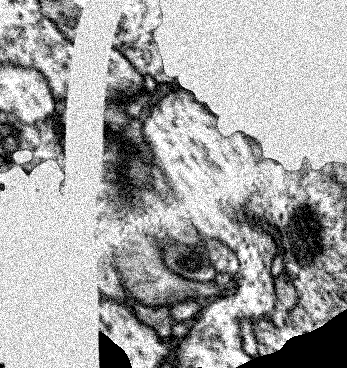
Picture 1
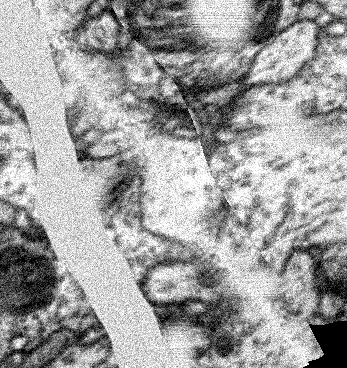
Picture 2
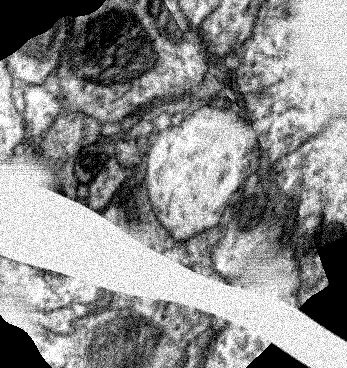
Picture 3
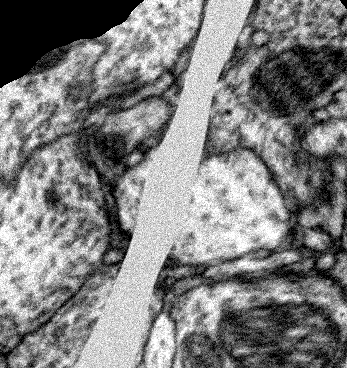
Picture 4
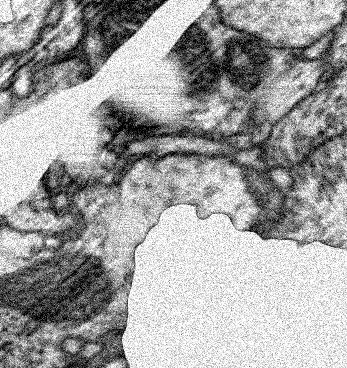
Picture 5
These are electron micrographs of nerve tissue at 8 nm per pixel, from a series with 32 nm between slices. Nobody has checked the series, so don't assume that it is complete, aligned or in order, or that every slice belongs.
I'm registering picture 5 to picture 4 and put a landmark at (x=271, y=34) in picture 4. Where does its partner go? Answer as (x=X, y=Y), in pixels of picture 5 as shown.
(x=59, y=342)

